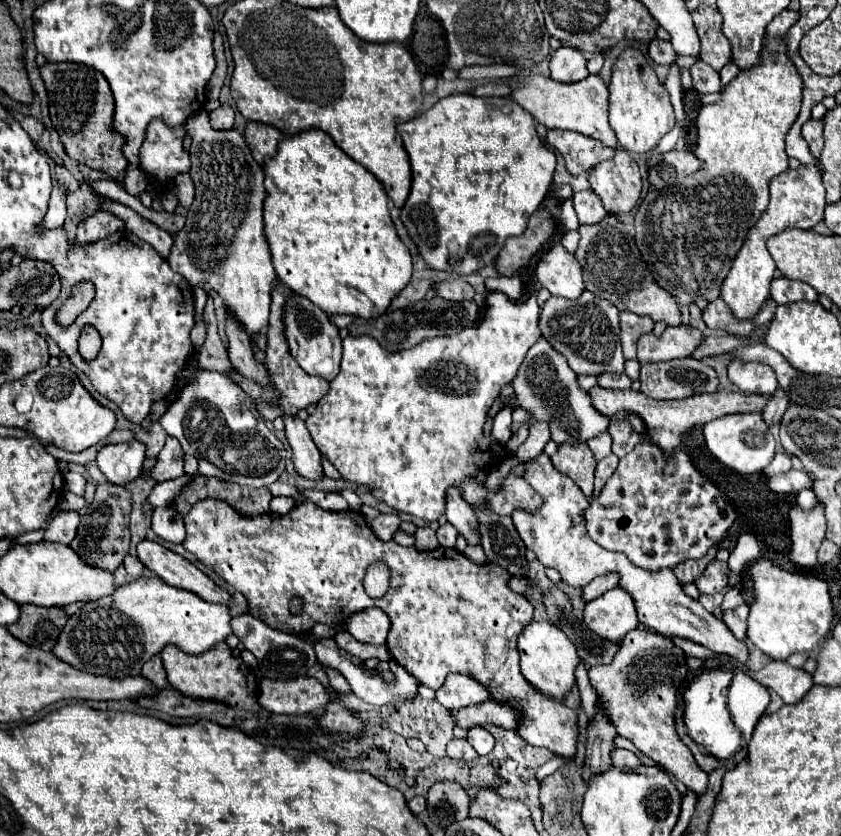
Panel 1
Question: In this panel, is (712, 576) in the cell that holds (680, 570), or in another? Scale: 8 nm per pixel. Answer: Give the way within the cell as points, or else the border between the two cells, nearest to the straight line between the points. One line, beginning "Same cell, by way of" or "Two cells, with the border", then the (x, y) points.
Two cells, with the border (693, 582), (695, 580), (695, 577), (698, 577), (705, 570), (705, 567), (708, 567), (709, 563), (715, 558)

